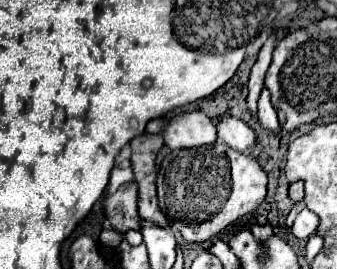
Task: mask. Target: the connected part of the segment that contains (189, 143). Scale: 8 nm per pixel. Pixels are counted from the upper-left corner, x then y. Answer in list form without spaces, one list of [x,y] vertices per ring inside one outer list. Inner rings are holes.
[[[186,112],[170,118],[162,136],[170,150],[196,148],[216,142],[216,126],[204,112]]]

